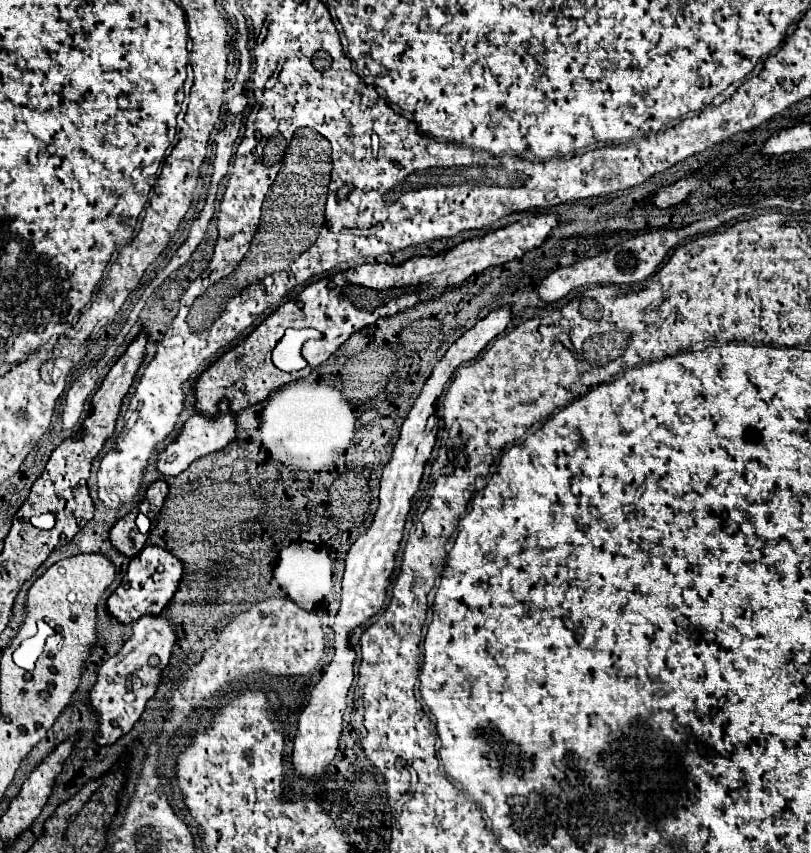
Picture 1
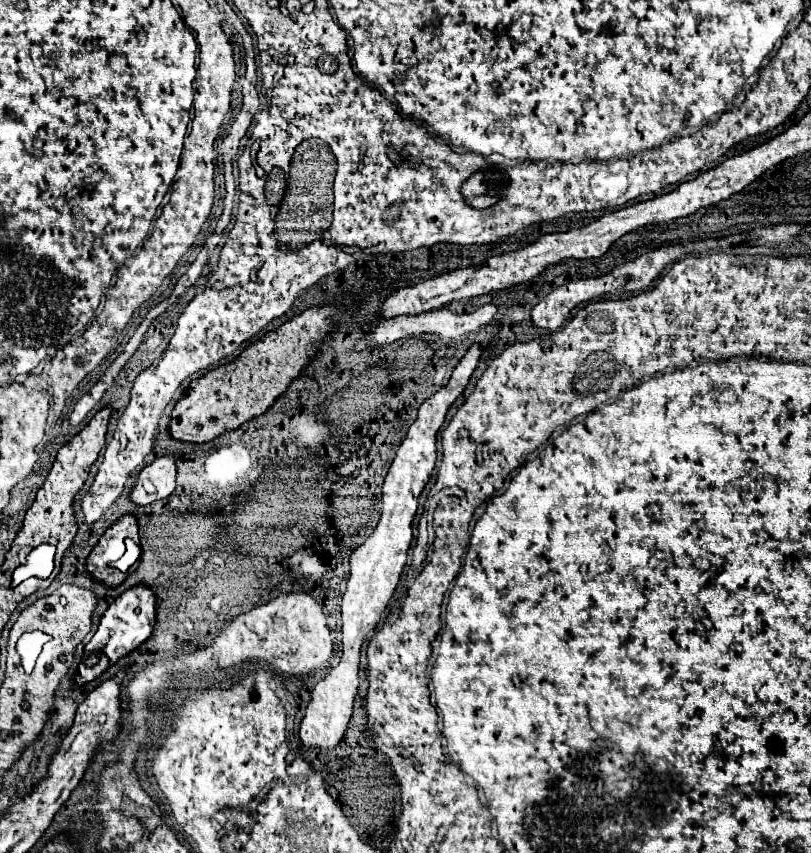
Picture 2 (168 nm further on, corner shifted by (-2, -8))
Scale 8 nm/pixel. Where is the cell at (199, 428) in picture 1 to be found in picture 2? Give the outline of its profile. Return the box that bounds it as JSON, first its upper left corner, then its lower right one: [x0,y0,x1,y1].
[131,454,177,506]

